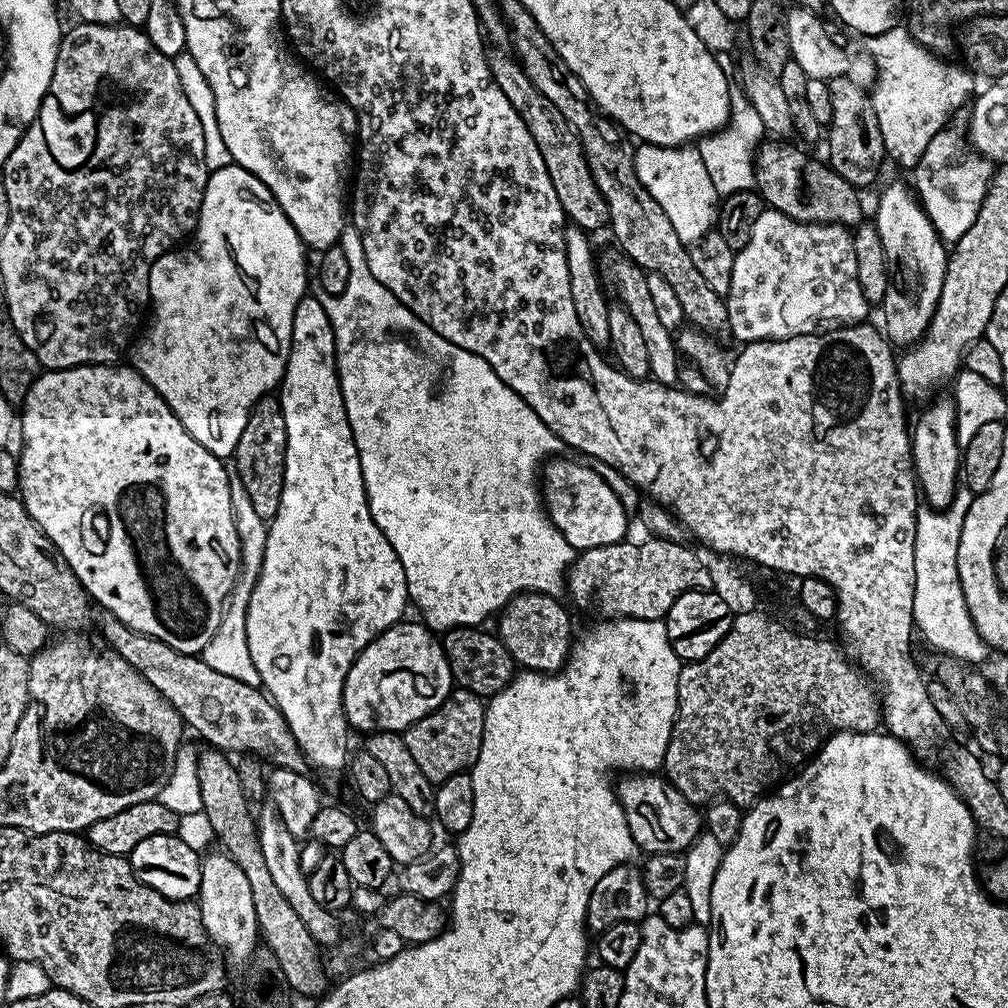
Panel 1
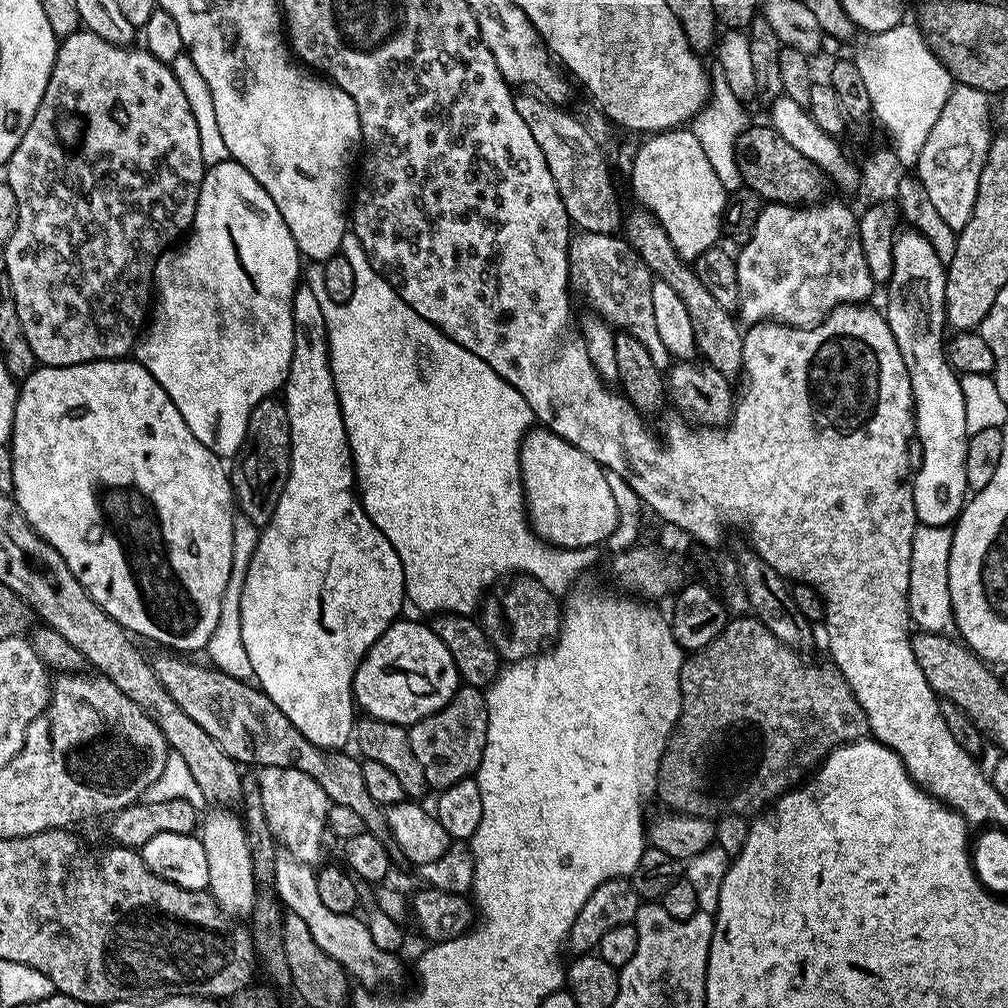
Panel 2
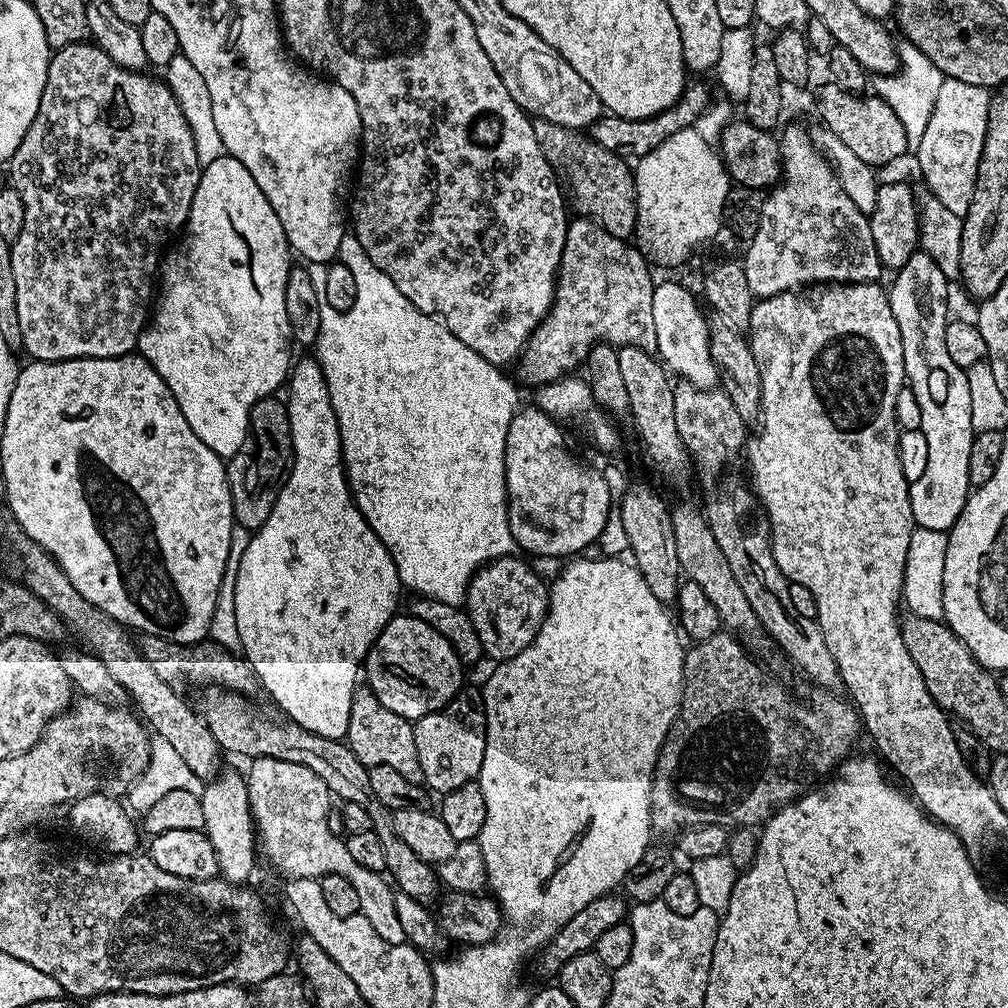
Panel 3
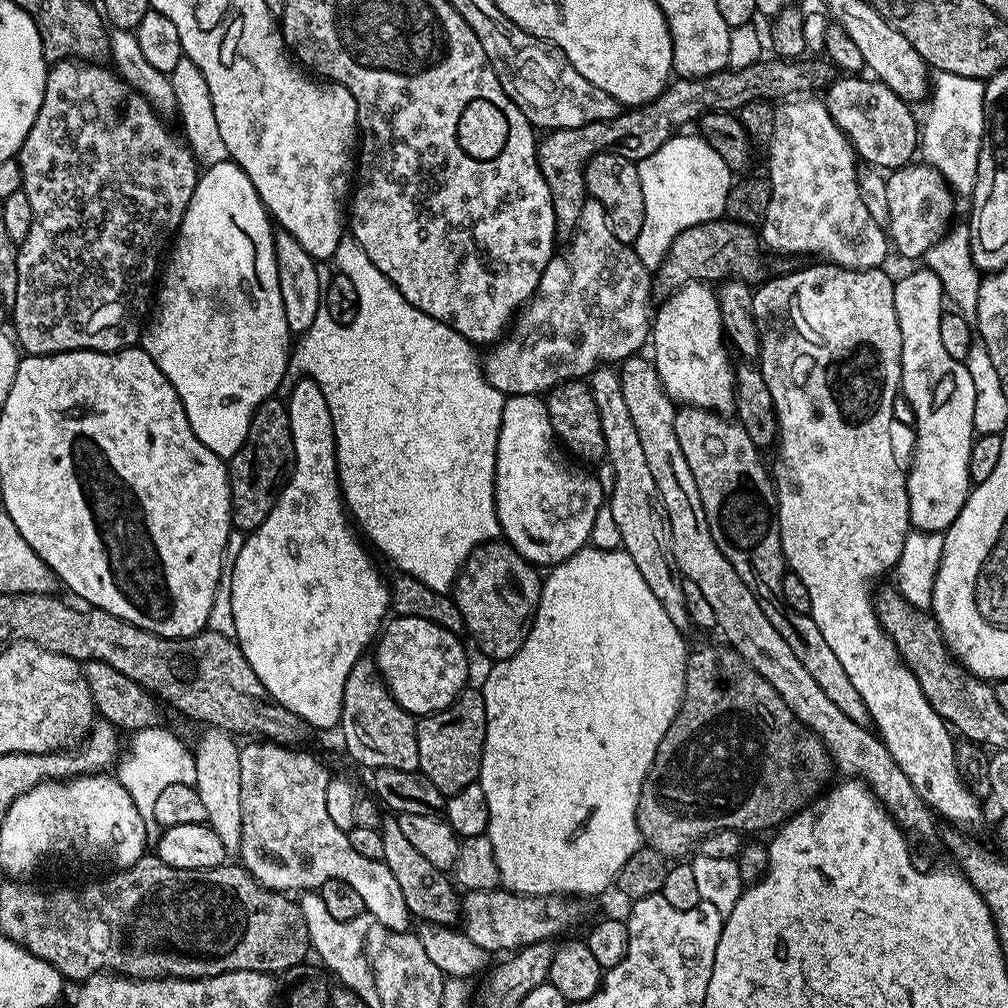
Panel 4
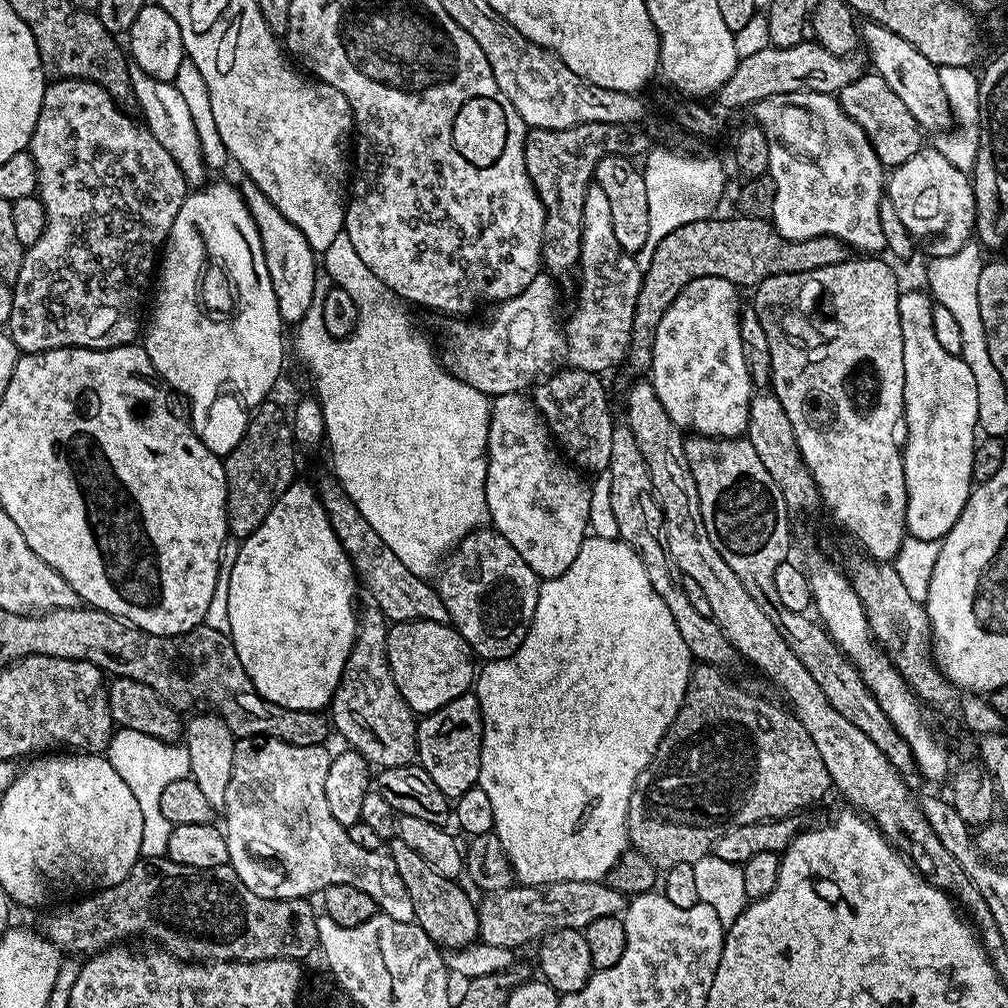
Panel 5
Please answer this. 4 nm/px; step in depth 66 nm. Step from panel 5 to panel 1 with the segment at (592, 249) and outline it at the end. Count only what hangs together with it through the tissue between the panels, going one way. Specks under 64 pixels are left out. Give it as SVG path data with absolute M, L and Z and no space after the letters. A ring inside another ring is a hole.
M611 250L599 257L598 268L605 281L612 280L616 292L620 295L619 303L638 322L642 335L646 337L646 350L650 350L650 373L659 384L675 385L680 379L680 353L676 351L673 333L658 319L654 301L650 299L648 276L643 268L639 268L629 256L619 250Z

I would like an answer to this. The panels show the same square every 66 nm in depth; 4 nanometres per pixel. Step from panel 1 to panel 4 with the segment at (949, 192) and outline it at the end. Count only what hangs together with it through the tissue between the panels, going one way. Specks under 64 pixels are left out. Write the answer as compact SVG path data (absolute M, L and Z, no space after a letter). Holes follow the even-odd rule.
M939 72L933 79L929 102L928 116L920 128L921 157L947 181L955 195L969 197L976 181L978 154L987 128L985 83L958 74Z

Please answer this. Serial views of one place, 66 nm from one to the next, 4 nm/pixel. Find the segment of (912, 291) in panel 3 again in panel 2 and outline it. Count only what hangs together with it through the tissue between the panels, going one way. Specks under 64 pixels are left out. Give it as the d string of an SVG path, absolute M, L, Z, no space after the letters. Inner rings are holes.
M919 230L909 231L901 231L892 244L892 277L886 285L886 315L910 374L914 432L917 437L921 436L920 469L911 477L916 518L921 525L943 528L959 517L970 492L964 470L969 431L960 376L949 365L946 355L946 264L943 259L940 261L931 239Z

